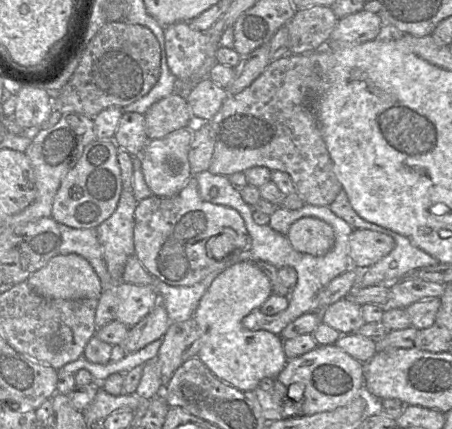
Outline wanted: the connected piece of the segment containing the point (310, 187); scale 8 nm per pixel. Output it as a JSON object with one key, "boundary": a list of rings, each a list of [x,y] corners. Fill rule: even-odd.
{"boundary":[[[317,49],[301,54],[288,54],[271,61],[251,85],[237,94],[229,95],[215,116],[207,122],[214,140],[214,152],[208,171],[226,177],[256,166],[285,172],[305,204],[329,206],[342,190],[342,186],[334,173],[333,162],[315,116],[314,104],[324,91],[325,80],[317,62]]]}

